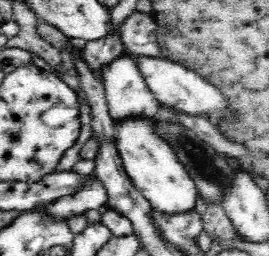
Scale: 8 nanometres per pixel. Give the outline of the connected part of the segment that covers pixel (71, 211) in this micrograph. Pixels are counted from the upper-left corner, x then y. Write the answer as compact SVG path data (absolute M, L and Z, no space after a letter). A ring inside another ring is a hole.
M92 173L84 175L76 192L61 196L50 204L46 203L52 213L66 216L68 219L72 216L85 214L87 210L98 209L104 204L110 204L107 188L104 186L103 180Z

